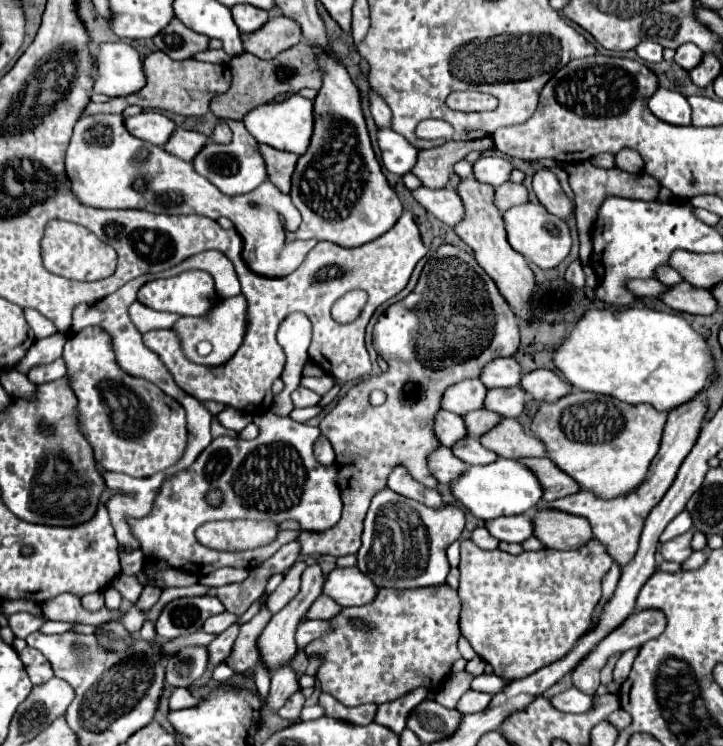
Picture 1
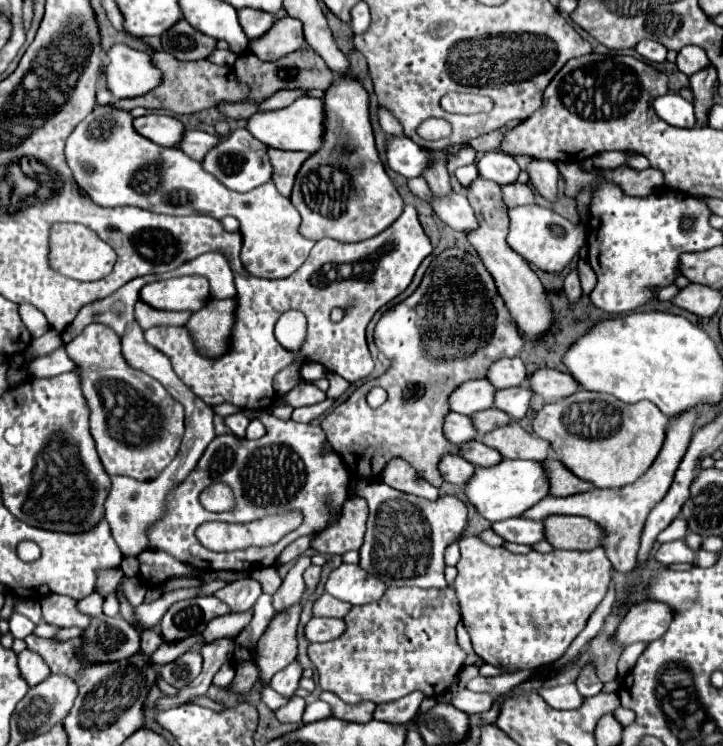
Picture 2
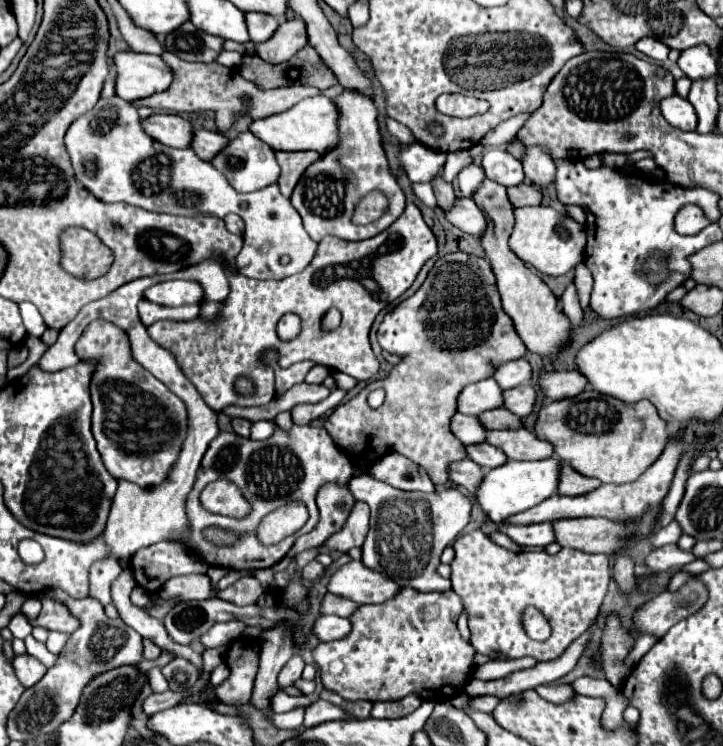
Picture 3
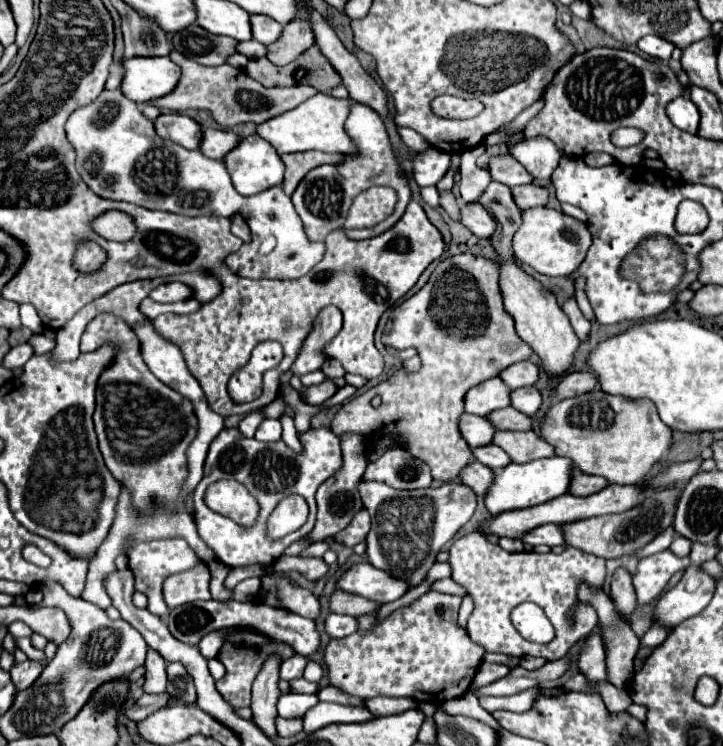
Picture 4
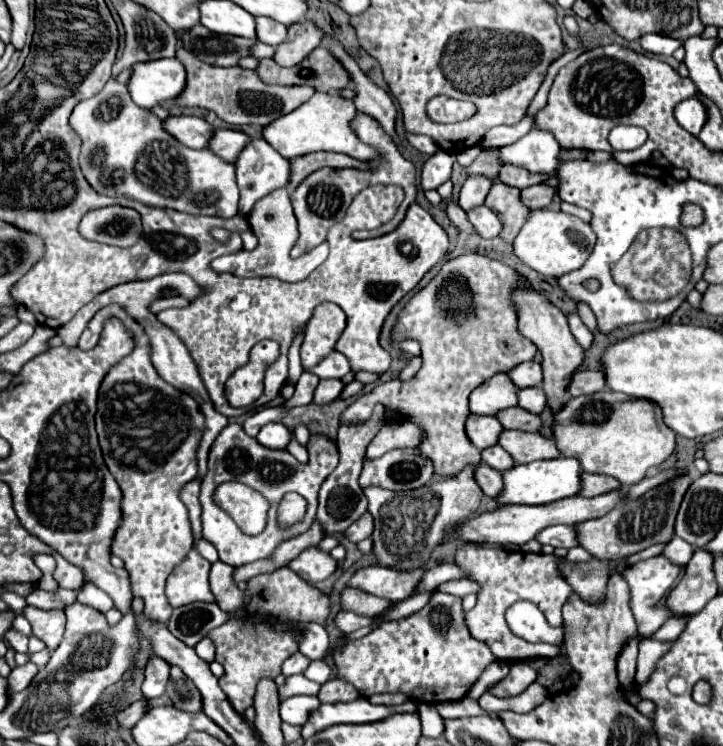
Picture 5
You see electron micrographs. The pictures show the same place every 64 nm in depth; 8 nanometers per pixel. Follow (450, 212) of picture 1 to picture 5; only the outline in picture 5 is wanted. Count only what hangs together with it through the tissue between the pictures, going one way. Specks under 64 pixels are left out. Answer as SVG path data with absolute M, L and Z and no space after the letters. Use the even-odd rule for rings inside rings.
M476 206L468 212L468 220L472 222L474 230L482 238L496 238L502 230L500 218L488 206Z

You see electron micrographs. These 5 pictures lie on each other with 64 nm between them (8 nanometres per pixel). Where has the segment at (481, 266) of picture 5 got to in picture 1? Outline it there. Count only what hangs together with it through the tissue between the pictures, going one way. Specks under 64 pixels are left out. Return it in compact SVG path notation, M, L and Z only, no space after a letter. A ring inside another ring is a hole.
M440 244L438 250L428 258L416 288L404 300L388 306L384 318L378 318L374 326L374 348L388 362L388 372L380 374L378 378L366 378L354 384L320 422L320 432L330 440L336 452L336 464L340 466L336 480L344 508L340 522L324 532L308 532L300 530L300 526L288 526L288 530L300 532L296 538L300 542L300 554L330 554L334 558L356 554L360 548L362 520L366 516L370 500L376 492L380 492L386 486L388 474L396 466L404 466L412 474L412 478L416 478L416 482L420 482L422 486L436 488L438 482L428 472L426 456L438 446L438 440L432 432L432 420L436 410L440 410L442 392L460 380L478 378L484 364L488 364L494 358L512 356L518 350L518 344L518 320L504 296L500 294L500 290L496 288L494 280L478 266L474 256L470 256L466 250L456 248L452 244ZM450 316L458 316L462 322L468 324L450 324ZM372 390L382 390L386 394L386 402L382 406L370 404Z

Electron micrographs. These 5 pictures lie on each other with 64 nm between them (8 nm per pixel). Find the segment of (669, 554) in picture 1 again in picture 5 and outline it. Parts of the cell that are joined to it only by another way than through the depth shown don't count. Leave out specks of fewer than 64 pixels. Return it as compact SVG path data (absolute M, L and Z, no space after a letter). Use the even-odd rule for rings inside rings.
M654 556L654 558L648 558L648 560L642 560L642 562L636 562L632 564L630 568L626 568L622 574L626 578L626 582L630 584L630 608L634 612L634 618L636 618L636 624L638 624L638 632L646 638L650 636L652 632L656 632L668 618L668 610L664 608L664 604L660 600L666 598L670 586L674 584L674 580L678 578L682 566L670 562L666 556Z

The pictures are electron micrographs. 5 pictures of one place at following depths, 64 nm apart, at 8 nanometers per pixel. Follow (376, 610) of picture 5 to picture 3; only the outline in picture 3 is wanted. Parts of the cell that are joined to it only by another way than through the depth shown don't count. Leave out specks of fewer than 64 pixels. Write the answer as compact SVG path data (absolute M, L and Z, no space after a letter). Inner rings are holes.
M328 592L324 596L322 604L320 604L320 614L336 614L336 616L342 616L344 618L344 616L350 616L356 608L358 608L356 602Z

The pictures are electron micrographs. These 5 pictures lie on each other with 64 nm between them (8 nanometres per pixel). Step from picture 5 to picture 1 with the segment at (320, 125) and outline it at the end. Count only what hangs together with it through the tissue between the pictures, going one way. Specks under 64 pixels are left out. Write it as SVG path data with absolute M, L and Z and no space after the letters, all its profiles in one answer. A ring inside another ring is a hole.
M292 94L286 100L266 102L242 118L246 130L262 144L268 144L276 150L304 154L312 136L312 100L302 98L300 94Z

